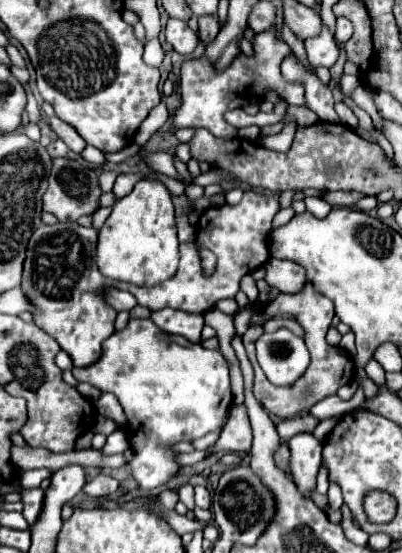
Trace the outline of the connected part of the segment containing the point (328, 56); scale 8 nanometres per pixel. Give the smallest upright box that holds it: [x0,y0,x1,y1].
[304,25,339,67]

